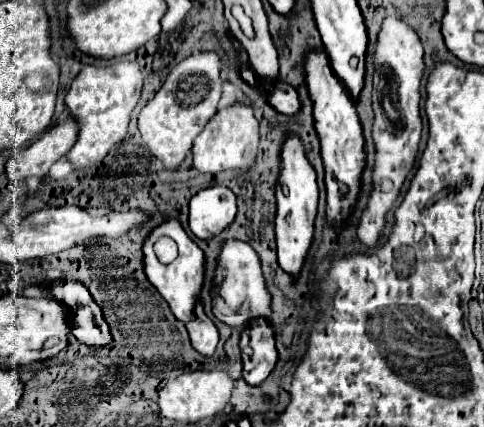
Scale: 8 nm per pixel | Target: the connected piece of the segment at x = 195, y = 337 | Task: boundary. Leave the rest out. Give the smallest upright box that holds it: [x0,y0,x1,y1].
[185,301,219,357]

